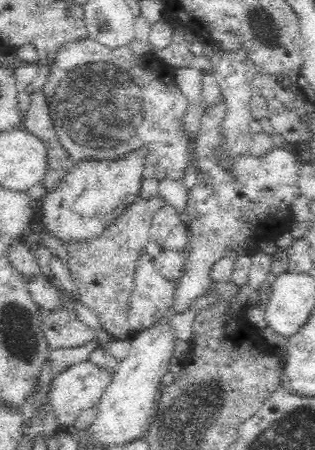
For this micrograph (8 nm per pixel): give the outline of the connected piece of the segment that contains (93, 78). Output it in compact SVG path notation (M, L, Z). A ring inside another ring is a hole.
M89 38L68 43L57 51L47 82L41 87L46 96L50 122L58 142L74 163L82 160L113 162L143 149L143 180L147 178L181 181L189 166L189 134L183 126L189 102L175 82L174 68L153 54L136 55L130 46L106 47Z

